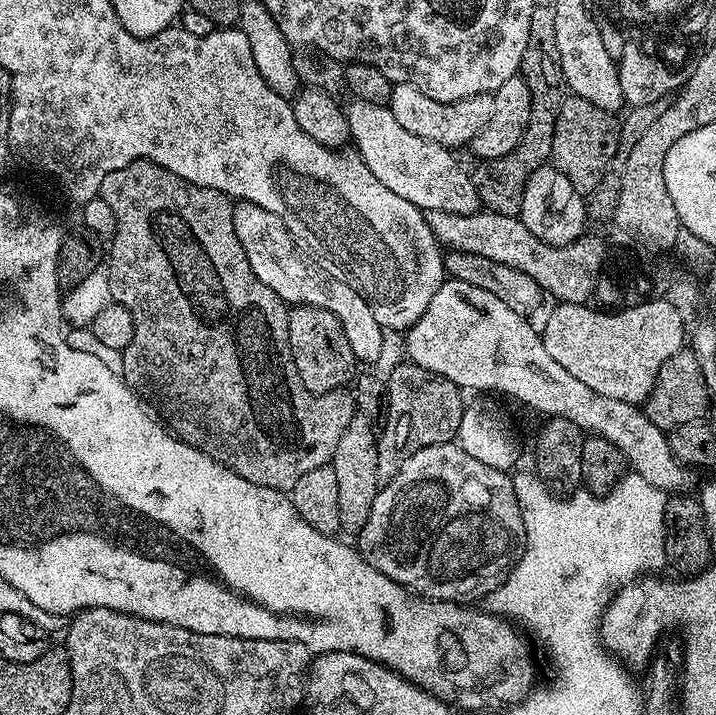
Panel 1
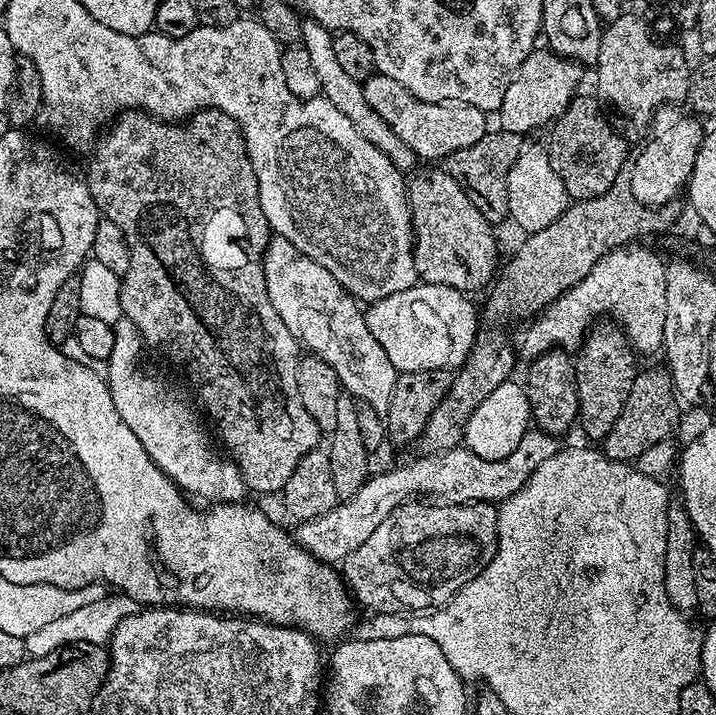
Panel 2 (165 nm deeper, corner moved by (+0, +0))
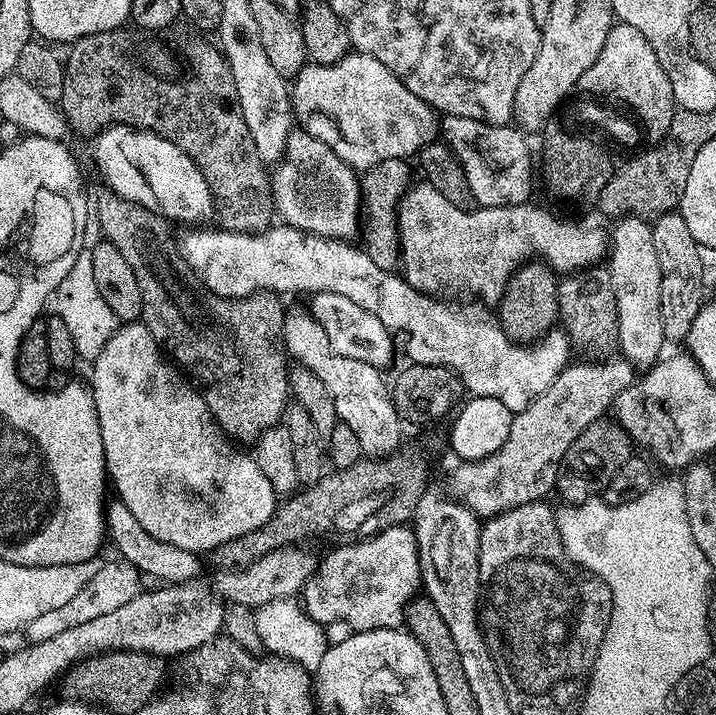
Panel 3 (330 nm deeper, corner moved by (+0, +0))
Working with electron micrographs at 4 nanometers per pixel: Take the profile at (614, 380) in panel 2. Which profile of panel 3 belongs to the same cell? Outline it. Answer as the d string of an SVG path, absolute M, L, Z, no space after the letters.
M607 267L581 268L565 275L557 283L559 323L588 358L608 358L618 348L618 302L614 298L614 282Z

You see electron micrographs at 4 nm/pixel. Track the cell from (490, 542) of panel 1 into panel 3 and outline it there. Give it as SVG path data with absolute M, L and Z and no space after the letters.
M399 524L384 528L374 536L356 538L341 544L344 545L334 549L325 560L321 559L317 563L312 575L305 582L302 603L310 618L325 626L349 624L349 629L357 632L401 627L406 620L408 603L416 599L422 588L420 551L416 545L415 531L408 524Z

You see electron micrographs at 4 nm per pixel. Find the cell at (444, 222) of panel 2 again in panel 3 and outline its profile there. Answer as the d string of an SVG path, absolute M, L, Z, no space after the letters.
M390 158L386 162L378 162L373 168L363 173L360 182L362 204L366 211L362 216L362 247L368 257L382 270L396 272L400 262L400 234L396 230L396 210L400 206L400 197L413 183L411 163L408 160Z

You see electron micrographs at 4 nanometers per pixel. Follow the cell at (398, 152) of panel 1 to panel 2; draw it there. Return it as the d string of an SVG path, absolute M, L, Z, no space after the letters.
M305 19L300 25L300 40L306 54L310 56L310 66L314 68L314 74L318 74L320 91L362 134L362 138L369 140L375 148L382 150L392 159L393 164L401 170L407 170L414 163L412 152L404 145L400 139L392 133L390 128L378 118L378 114L366 102L361 81L350 78L350 74L343 73L338 67L338 62L334 62L334 50L332 49L333 33L323 28L316 20Z

